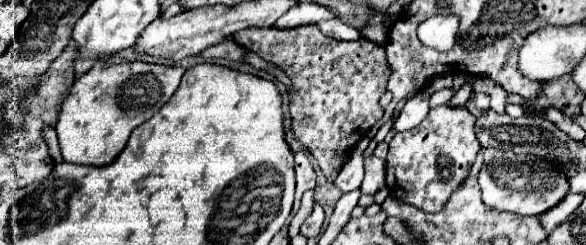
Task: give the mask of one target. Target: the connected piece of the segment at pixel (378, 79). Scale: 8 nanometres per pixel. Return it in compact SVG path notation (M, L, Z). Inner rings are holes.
M296 26L288 30L278 28L246 28L244 32L236 32L234 40L242 46L246 46L250 52L258 54L260 58L278 64L294 84L294 92L290 94L290 114L292 114L292 130L296 138L306 146L306 150L312 152L312 156L318 160L324 176L328 180L334 180L340 172L342 164L346 162L344 152L352 150L356 142L368 132L374 122L382 118L382 106L378 104L380 96L386 92L390 68L386 60L384 46L374 44L366 38L360 38L356 42L340 42L324 36L316 26Z

